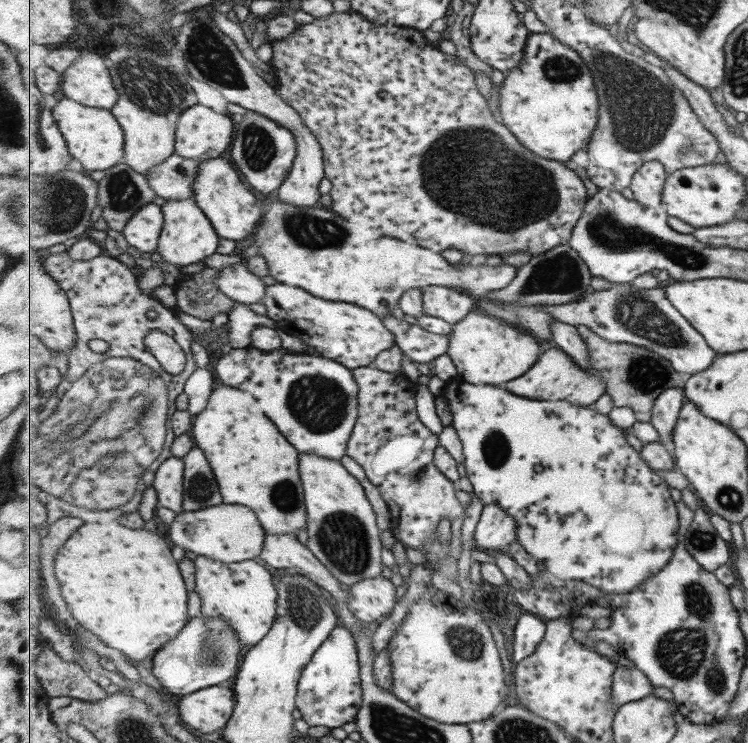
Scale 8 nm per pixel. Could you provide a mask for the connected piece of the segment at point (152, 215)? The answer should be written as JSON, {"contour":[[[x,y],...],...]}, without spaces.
{"contour":[[[145,204],[141,210],[129,220],[123,235],[141,253],[153,253],[158,250],[163,226],[166,225],[166,212],[157,204]]]}

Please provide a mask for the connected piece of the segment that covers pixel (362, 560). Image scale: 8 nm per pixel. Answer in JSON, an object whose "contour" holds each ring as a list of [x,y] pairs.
{"contour":[[[315,453],[301,454],[301,473],[309,514],[309,550],[335,578],[347,585],[379,577],[383,572],[383,542],[379,532],[378,515],[366,495],[365,487],[340,460],[325,458]]]}

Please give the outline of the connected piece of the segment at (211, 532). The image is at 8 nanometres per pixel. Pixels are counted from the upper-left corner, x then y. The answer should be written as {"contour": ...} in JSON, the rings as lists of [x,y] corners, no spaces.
{"contour":[[[223,503],[203,510],[183,512],[170,524],[171,542],[196,553],[221,562],[243,562],[257,558],[264,547],[266,530],[254,510],[247,506]]]}

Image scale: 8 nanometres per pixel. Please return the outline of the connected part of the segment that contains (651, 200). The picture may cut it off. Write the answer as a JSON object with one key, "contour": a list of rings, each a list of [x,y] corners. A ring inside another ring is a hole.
{"contour":[[[647,161],[634,174],[630,188],[634,199],[643,206],[659,207],[663,204],[663,191],[668,177],[666,167],[661,161]]]}

